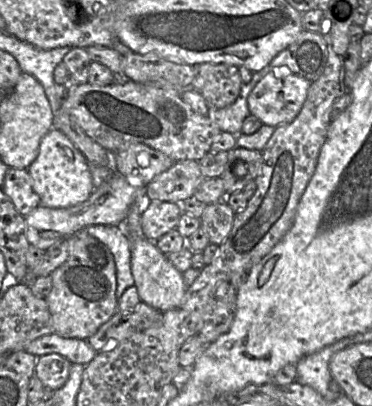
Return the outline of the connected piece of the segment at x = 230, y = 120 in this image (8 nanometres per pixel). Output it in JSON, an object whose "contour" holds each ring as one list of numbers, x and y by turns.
{"contour":[[267,66,260,71,253,72,251,81,243,83,239,97,230,106,225,108,208,107,209,118,221,132,229,132,236,136,241,134,243,122,250,115,247,104,248,96,255,85,271,70,271,66]]}

